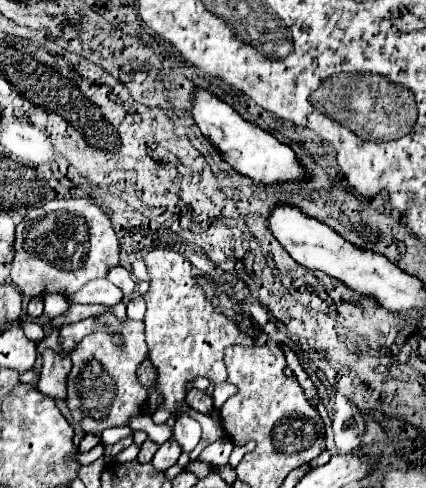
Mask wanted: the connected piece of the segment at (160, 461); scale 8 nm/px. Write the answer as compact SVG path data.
M172 438L172 440L168 440L166 444L162 444L162 446L158 448L158 452L156 452L154 458L152 458L152 466L154 466L156 470L162 470L162 472L164 472L164 470L170 468L172 464L176 464L180 452L182 452L180 444Z

